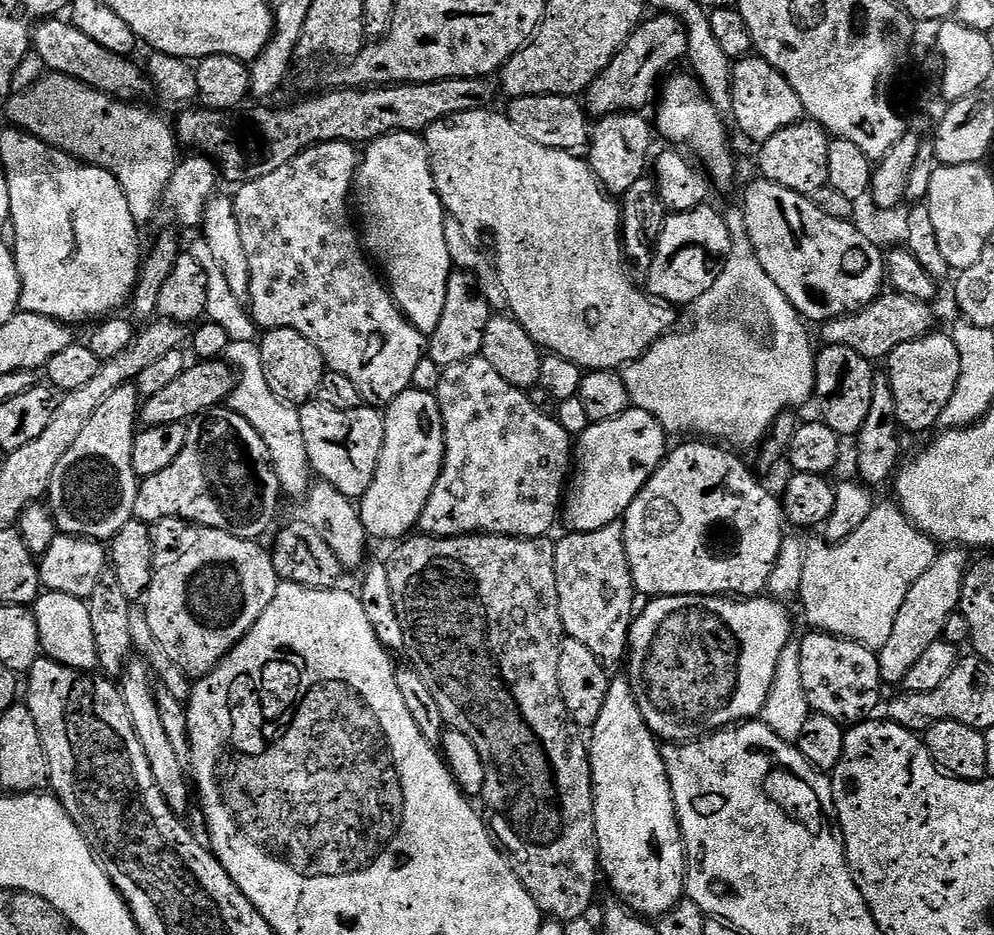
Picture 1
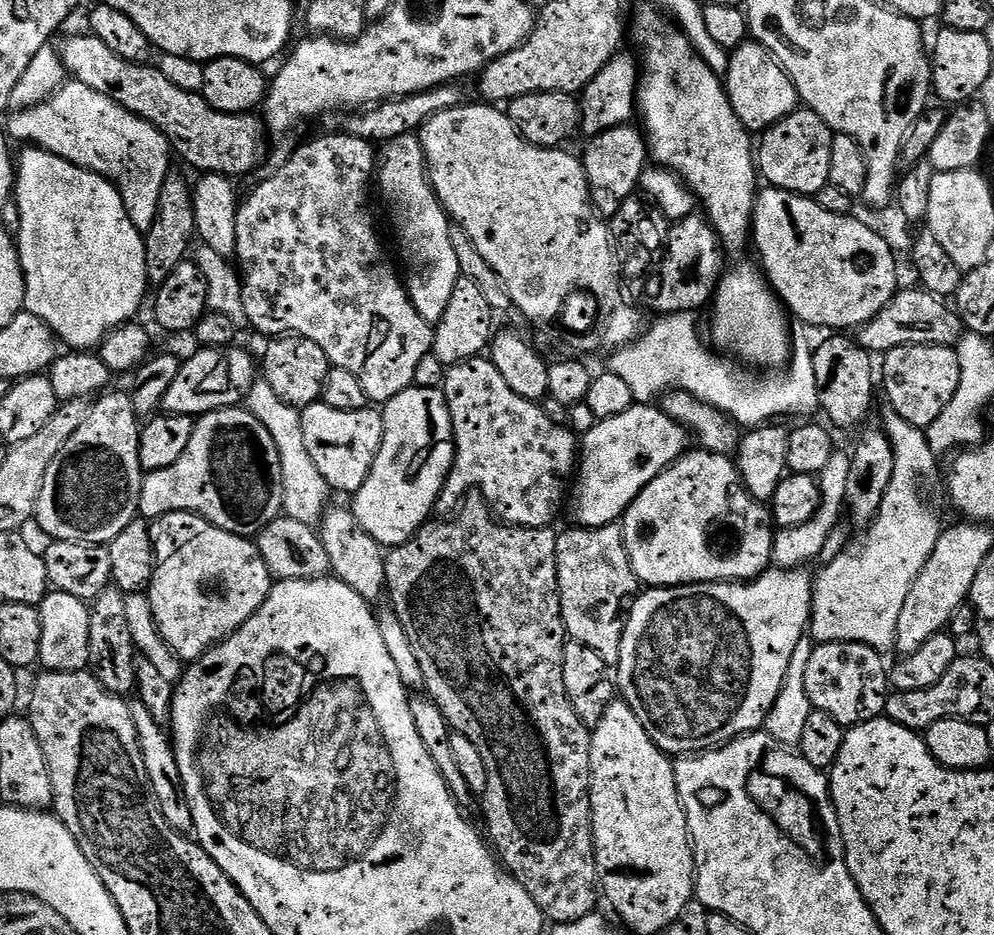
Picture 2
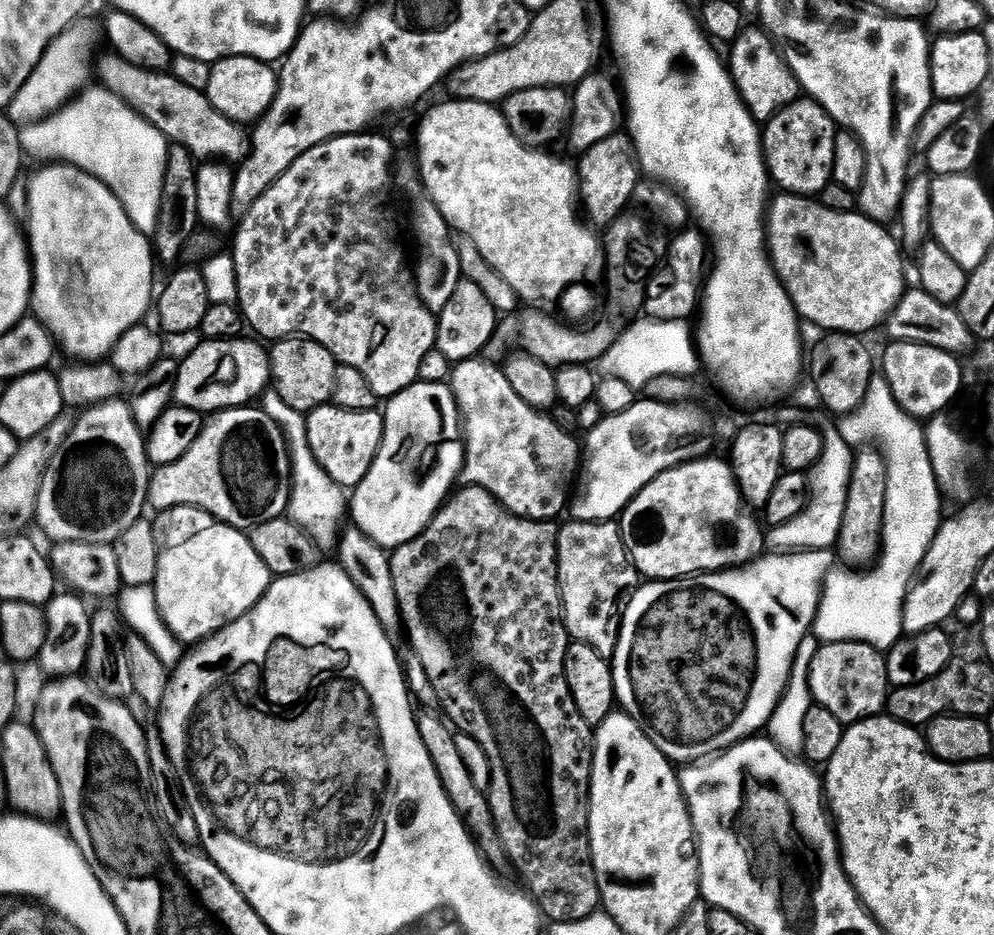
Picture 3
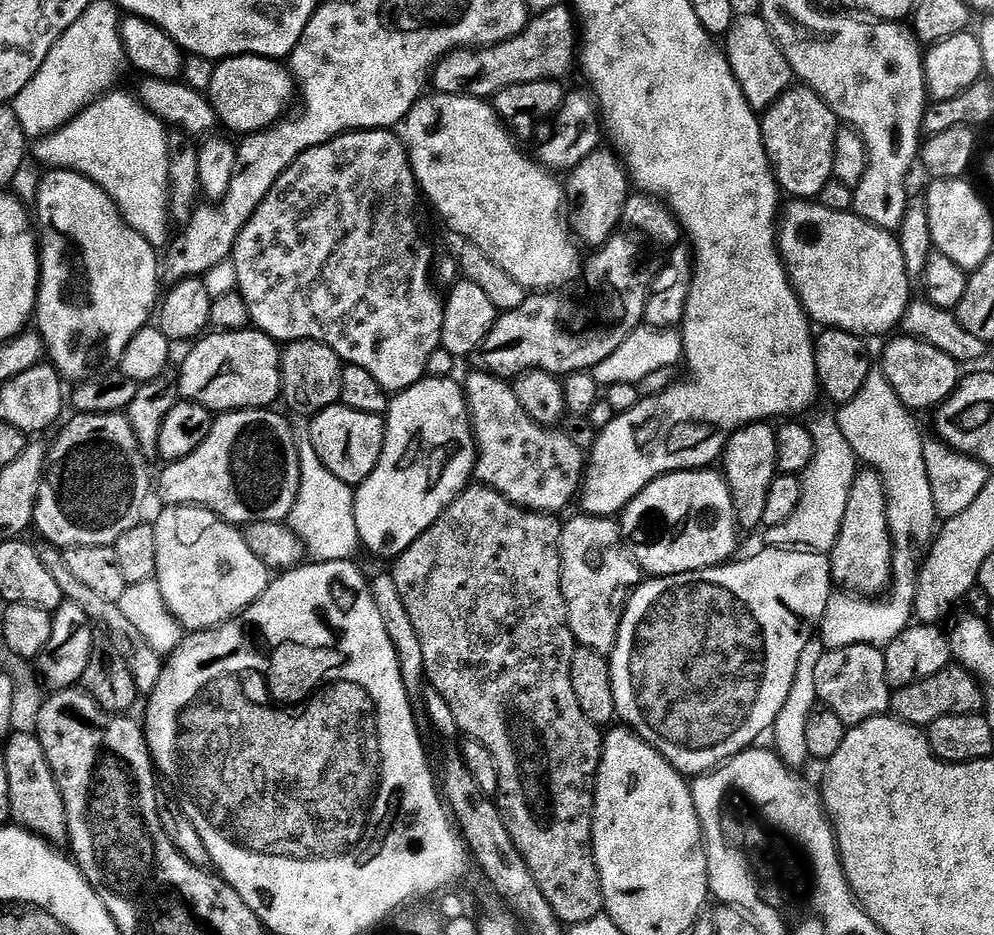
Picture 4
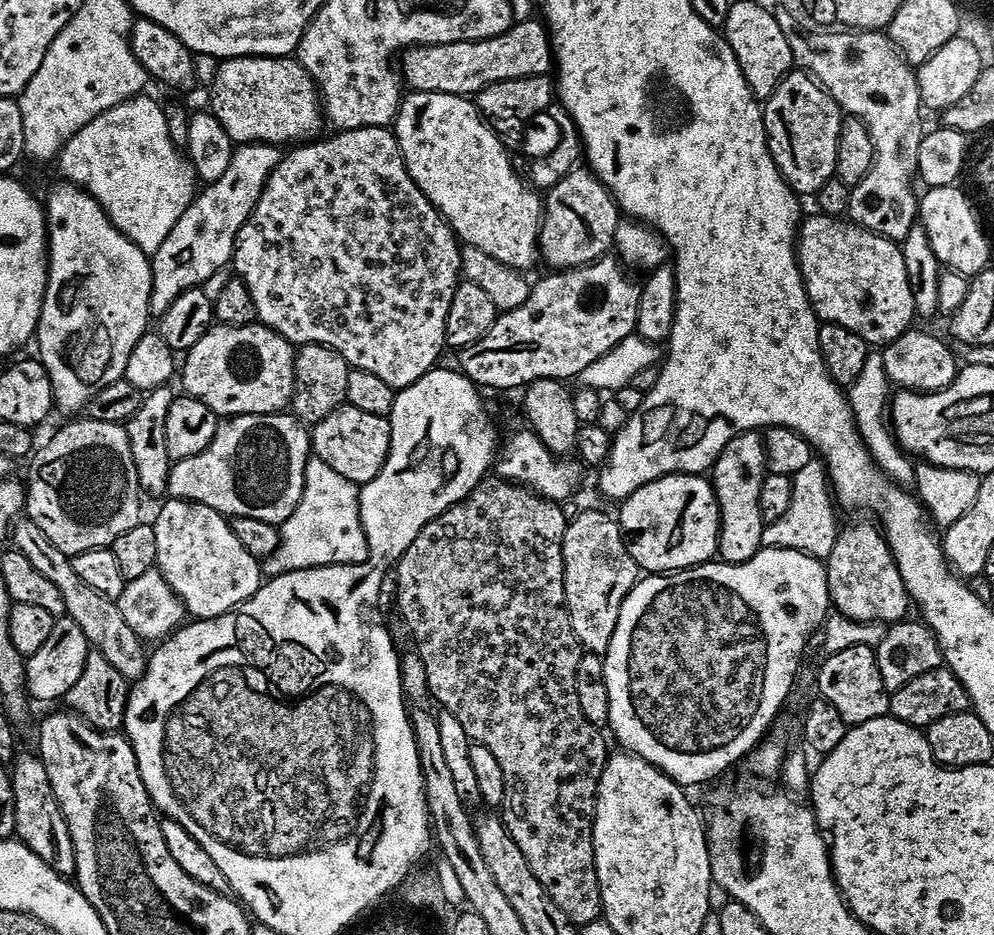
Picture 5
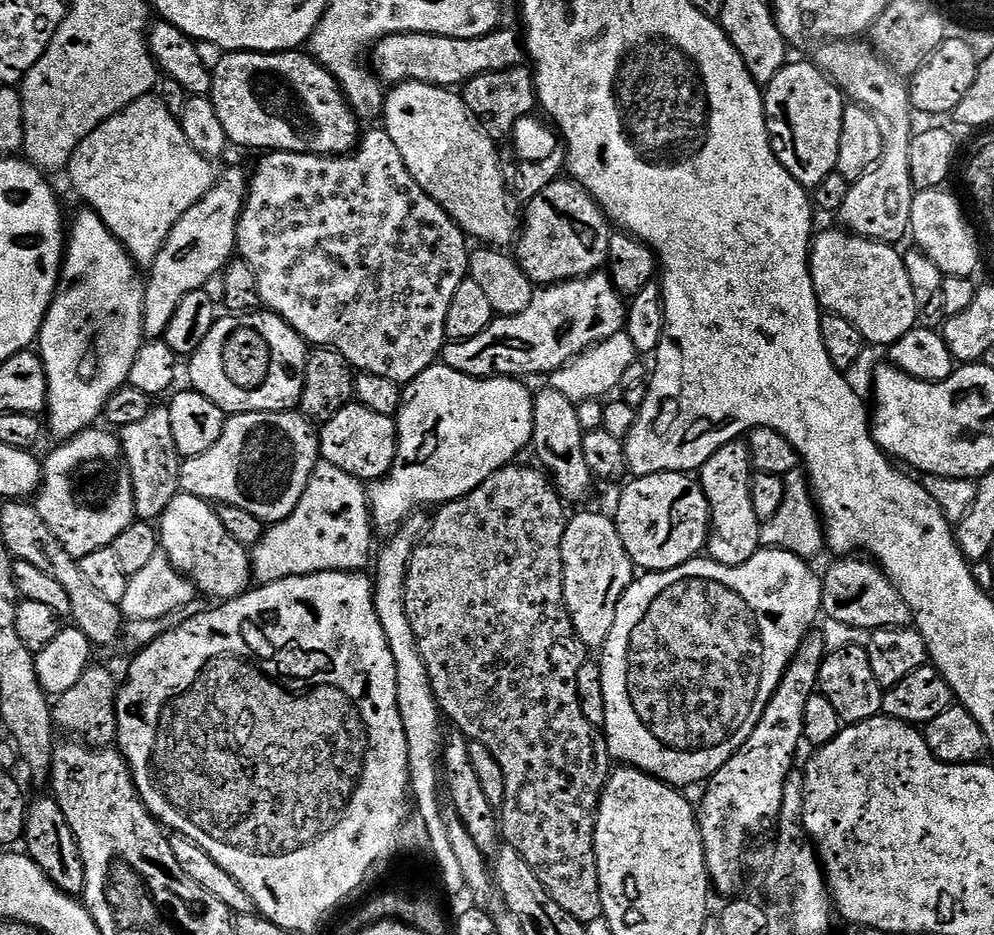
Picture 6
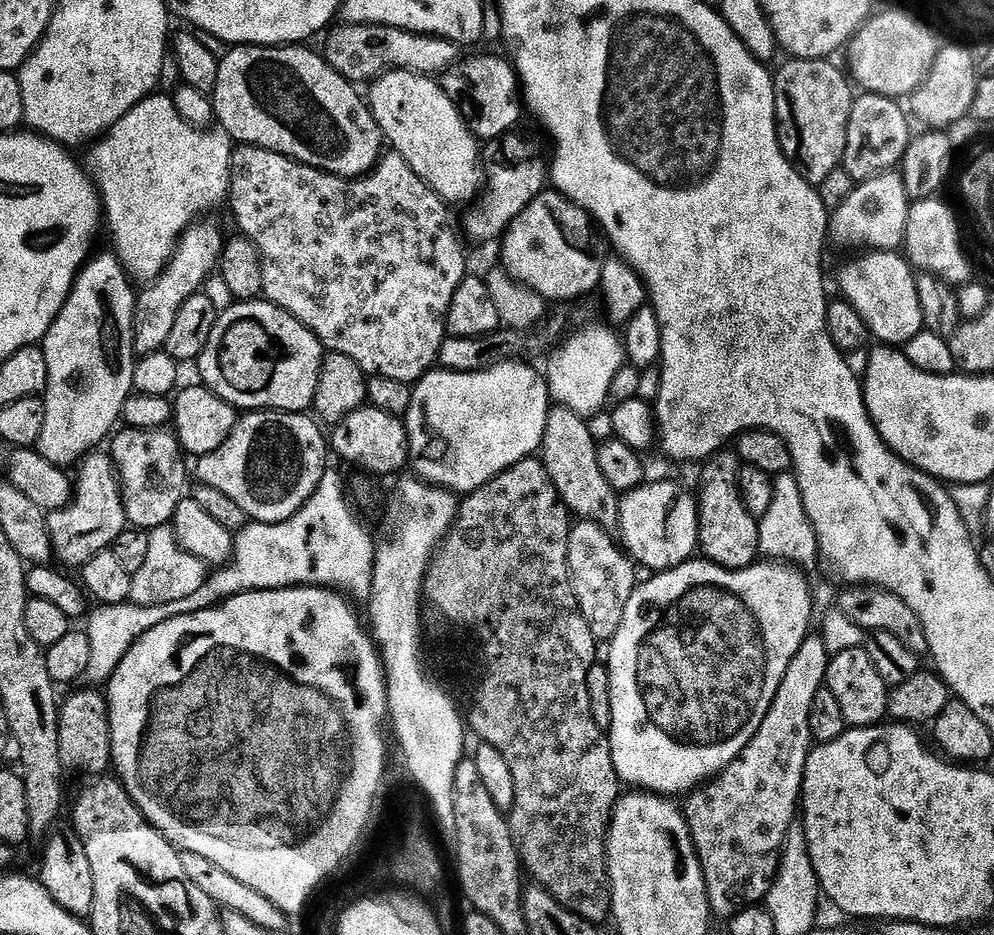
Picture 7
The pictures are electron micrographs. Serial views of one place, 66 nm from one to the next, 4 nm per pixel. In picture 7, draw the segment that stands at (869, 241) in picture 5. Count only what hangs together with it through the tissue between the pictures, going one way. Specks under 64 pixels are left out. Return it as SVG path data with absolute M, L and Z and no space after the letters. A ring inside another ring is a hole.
M899 251L866 252L840 268L843 299L858 310L865 326L881 345L903 346L914 334L925 331L922 306L916 289L917 273Z

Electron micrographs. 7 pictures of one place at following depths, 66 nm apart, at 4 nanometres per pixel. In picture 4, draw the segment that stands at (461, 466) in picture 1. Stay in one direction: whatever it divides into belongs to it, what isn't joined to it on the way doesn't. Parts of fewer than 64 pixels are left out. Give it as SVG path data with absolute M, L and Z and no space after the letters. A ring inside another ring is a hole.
M475 371L462 384L478 449L475 479L501 492L519 508L560 514L581 491L586 452L574 446L563 431L534 422L534 418L522 410L522 402L518 402L507 379L494 376L491 372Z

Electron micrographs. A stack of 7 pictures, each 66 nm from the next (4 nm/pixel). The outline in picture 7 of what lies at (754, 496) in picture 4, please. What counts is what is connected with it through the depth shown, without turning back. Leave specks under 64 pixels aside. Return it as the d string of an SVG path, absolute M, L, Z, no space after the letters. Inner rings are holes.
M721 450L703 461L700 472L700 542L703 559L720 568L749 568L760 556L760 525L746 510L740 493L740 457L732 450Z

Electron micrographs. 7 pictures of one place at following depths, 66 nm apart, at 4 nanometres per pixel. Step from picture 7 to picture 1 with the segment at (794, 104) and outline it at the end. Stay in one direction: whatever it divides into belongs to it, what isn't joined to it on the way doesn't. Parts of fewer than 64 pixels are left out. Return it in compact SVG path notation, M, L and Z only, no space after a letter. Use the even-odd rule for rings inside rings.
M805 118L794 126L786 126L786 130L778 130L774 138L763 141L759 175L763 179L773 180L786 190L794 190L810 198L815 192L825 188L828 182L829 139L829 133L811 118Z

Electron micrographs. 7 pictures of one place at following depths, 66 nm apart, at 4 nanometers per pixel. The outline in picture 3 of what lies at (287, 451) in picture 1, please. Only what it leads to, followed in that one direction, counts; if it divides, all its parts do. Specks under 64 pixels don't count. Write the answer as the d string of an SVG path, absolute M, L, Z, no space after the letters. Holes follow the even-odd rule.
M275 390L266 392L262 398L262 407L274 422L278 422L284 430L288 440L288 451L292 458L292 499L288 502L287 515L296 523L306 535L316 543L317 549L335 549L341 539L340 523L346 520L346 513L350 508L350 500L345 489L340 487L326 470L314 458L308 441L308 422L305 413L290 410L286 402L282 402L280 395Z

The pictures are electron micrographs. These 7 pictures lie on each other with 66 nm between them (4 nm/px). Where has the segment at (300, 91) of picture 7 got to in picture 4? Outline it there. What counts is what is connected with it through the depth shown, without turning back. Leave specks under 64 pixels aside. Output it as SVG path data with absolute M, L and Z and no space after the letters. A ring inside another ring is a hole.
M230 56L215 65L206 95L212 101L217 121L232 132L265 131L285 115L294 96L294 77L279 59L266 56ZM281 115L281 116L280 116ZM280 116L280 117L279 117Z

